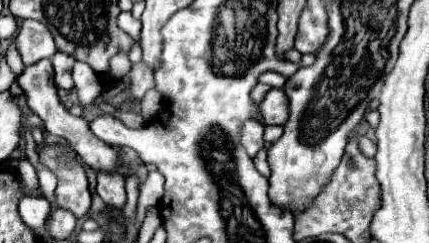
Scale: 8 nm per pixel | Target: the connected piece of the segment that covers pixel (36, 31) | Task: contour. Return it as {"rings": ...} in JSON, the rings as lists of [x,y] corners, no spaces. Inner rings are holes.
{"rings":[[[36,19],[22,21],[16,35],[16,45],[24,65],[32,65],[44,57],[52,57],[58,51],[48,27]]]}

